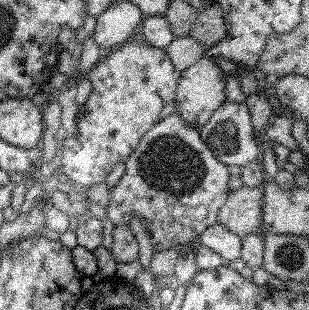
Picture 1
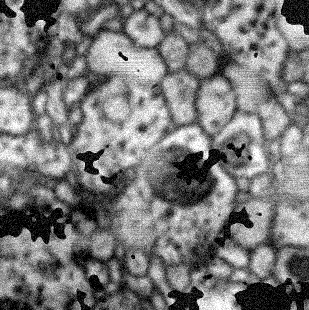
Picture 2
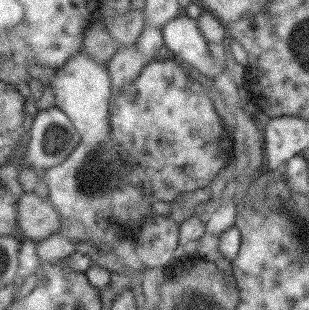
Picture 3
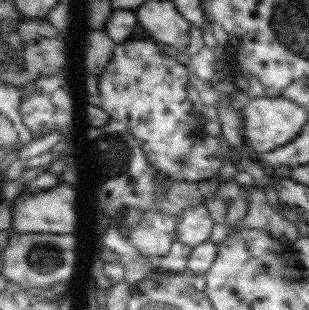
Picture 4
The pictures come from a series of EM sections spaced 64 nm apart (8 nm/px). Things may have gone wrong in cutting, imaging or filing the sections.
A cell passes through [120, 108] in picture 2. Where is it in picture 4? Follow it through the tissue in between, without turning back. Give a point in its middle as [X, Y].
[148, 96]

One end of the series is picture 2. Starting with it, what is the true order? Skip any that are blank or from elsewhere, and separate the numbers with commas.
2, 1, 4, 3

